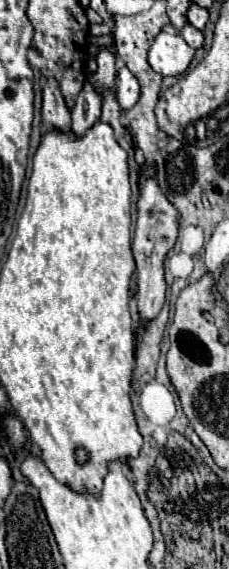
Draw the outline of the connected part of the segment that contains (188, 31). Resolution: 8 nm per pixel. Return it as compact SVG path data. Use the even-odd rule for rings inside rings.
M187 23L187 25L185 25L185 29L183 29L181 37L183 37L183 39L187 41L187 45L189 45L189 47L193 47L193 49L199 49L199 47L203 45L203 33L201 33L201 31L197 31L191 23Z

